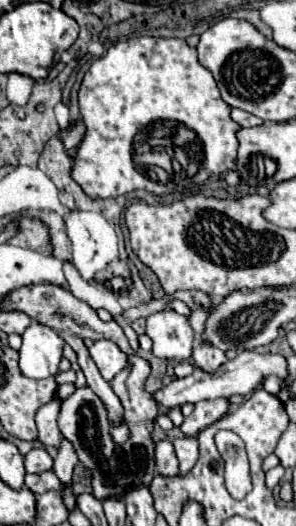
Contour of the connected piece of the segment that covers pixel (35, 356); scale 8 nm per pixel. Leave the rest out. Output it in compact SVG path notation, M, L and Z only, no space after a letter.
M33 322L23 332L23 346L19 350L19 368L29 378L49 378L59 370L65 340L57 330Z

